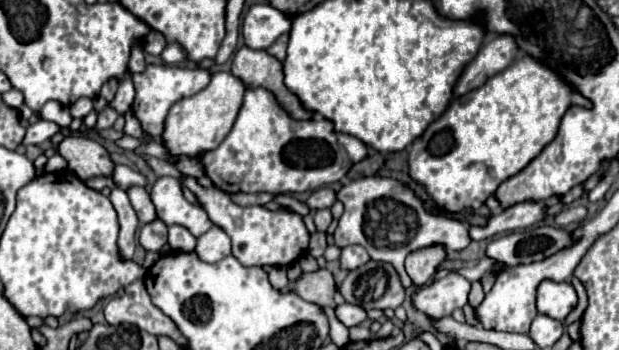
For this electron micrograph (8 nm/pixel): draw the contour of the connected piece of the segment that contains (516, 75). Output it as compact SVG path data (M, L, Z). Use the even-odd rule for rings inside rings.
M521 54L515 58L513 66L491 76L481 88L471 90L471 94L465 94L463 98L455 98L449 104L449 114L445 110L433 124L429 124L429 128L411 144L407 158L409 176L427 190L437 206L447 208L449 212L479 208L489 196L495 194L501 182L521 172L543 150L543 146L555 138L559 118L565 114L571 102L579 106L591 106L591 102L579 98L575 90L567 90L567 86L559 82L559 76L551 74L547 66L527 58L527 54Z

